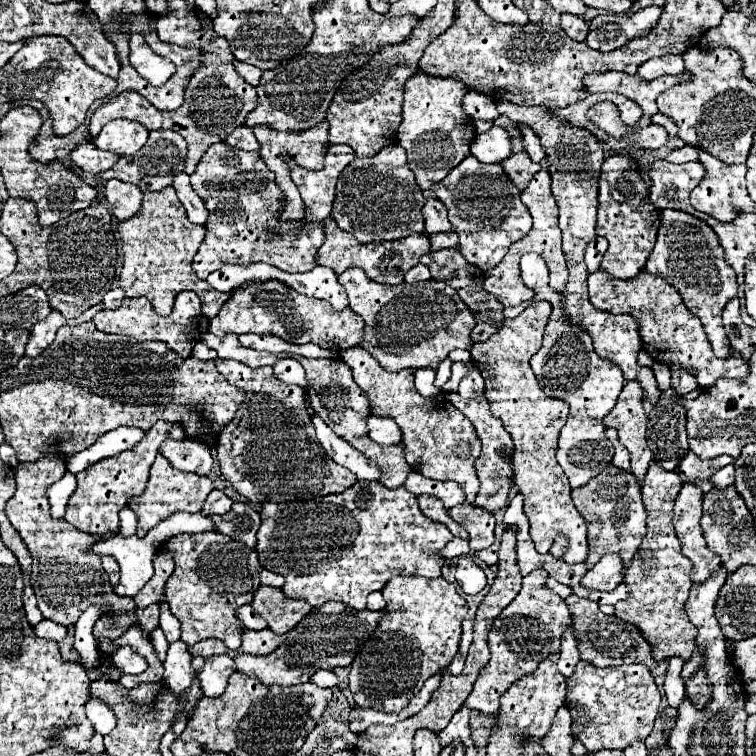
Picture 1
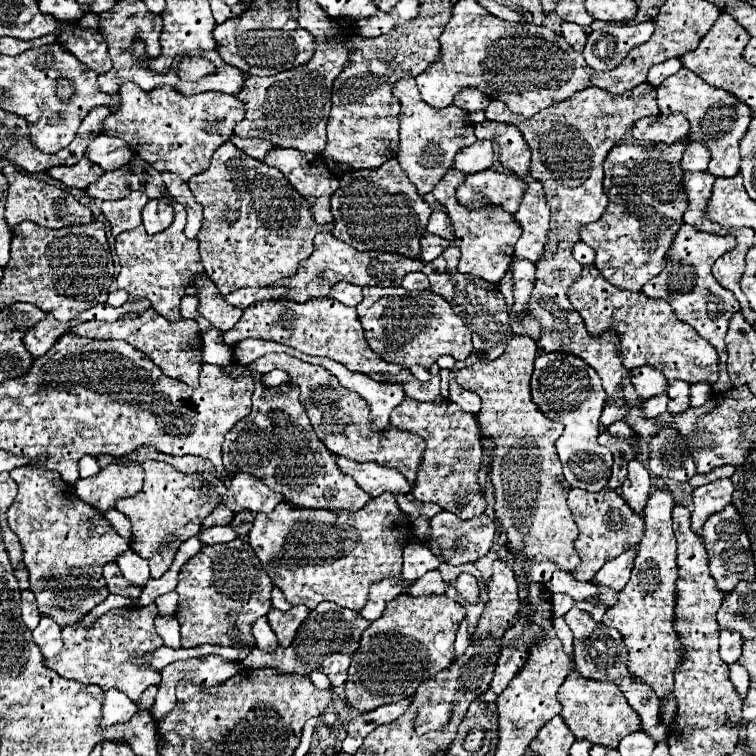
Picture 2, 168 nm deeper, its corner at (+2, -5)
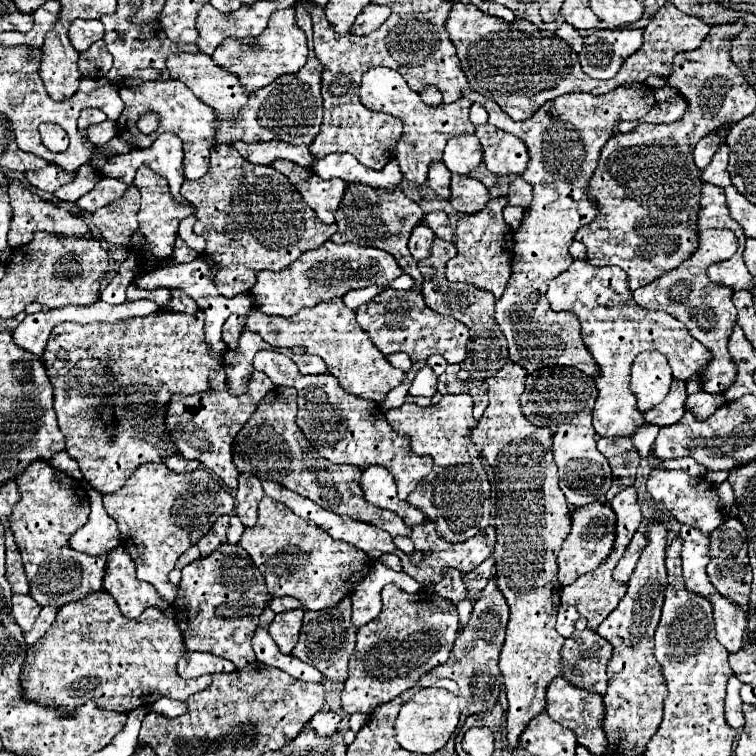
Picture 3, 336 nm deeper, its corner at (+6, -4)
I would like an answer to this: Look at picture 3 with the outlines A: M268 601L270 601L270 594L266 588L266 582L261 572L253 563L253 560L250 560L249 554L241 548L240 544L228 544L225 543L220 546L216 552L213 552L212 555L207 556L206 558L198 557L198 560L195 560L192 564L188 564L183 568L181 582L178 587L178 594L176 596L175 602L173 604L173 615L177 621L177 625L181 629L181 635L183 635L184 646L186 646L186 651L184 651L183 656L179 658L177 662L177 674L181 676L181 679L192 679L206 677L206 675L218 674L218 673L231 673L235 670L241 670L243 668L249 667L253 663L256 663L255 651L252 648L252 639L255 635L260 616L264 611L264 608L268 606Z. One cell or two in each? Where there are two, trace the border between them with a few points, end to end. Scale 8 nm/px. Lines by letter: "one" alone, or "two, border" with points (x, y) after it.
A: two, border (186, 649), (204, 651), (220, 656), (228, 659), (238, 668)

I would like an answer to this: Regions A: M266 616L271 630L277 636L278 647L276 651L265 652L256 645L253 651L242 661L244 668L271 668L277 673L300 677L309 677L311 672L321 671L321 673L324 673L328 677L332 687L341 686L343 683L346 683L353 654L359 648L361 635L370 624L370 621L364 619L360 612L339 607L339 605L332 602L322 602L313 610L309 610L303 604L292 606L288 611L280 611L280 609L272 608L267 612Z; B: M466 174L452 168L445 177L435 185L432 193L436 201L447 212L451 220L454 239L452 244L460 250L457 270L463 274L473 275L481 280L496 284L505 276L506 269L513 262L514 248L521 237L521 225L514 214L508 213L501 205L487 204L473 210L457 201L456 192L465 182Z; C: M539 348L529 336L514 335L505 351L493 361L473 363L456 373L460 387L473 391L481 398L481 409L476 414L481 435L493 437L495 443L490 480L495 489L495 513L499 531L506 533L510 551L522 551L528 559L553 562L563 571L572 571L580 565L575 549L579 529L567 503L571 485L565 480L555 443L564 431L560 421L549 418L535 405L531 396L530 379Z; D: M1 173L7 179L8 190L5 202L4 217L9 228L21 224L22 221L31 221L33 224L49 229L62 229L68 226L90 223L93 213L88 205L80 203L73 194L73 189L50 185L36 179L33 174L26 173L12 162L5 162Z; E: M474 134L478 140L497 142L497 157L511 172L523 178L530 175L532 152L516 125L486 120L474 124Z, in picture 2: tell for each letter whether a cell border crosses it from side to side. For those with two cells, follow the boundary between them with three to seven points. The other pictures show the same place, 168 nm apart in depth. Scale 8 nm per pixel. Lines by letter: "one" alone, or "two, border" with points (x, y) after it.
A: two, border (310, 610), (294, 632), (290, 643), (283, 647), (278, 646)
B: one
C: one
D: one
E: one

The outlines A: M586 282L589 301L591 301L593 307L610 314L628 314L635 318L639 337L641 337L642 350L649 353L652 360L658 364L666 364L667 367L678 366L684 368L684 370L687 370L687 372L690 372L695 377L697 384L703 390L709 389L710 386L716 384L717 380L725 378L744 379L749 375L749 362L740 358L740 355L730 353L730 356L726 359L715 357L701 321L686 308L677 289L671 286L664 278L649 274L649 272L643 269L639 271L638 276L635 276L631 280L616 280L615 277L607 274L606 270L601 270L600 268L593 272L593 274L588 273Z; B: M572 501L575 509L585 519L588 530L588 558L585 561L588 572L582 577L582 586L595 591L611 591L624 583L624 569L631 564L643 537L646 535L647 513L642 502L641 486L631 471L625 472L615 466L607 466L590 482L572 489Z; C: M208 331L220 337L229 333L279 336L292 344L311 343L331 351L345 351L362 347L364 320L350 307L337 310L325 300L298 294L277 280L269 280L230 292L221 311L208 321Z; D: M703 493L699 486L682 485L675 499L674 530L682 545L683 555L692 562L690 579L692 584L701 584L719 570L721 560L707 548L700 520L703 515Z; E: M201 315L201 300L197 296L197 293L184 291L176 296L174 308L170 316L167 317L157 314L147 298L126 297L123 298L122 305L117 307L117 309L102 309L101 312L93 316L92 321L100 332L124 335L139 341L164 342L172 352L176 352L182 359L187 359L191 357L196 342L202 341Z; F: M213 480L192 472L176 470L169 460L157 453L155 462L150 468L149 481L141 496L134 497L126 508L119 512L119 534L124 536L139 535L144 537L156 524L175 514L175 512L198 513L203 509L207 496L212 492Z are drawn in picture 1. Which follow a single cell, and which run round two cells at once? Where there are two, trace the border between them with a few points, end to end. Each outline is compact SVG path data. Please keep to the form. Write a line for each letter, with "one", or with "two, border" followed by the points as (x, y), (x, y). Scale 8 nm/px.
A: one
B: two, border (589, 568), (605, 553), (612, 552), (621, 558), (624, 568)
C: one
D: one
E: one
F: two, border (127, 507), (137, 518), (136, 534)

